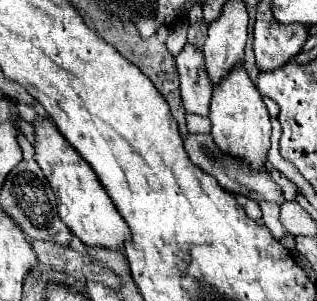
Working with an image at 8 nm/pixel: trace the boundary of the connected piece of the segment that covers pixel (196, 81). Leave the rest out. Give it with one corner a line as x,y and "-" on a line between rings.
185,44
185,48
177,54
177,70
181,76
181,98
183,106
189,114
207,116
209,114
209,94
213,90
213,82
205,72
205,56
193,44

